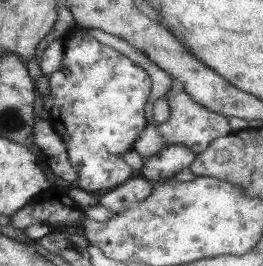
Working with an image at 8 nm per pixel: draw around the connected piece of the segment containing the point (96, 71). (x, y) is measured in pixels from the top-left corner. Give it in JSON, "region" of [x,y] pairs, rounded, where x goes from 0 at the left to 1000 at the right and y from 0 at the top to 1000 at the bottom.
{"region":[[[270,113],[236,147],[247,169],[236,252],[209,271],[190,267],[183,282],[186,335],[202,365],[186,462],[240,519],[266,579],[270,620],[297,643],[297,673],[281,695],[327,722],[422,703],[433,711],[502,669],[506,632],[475,613],[468,575],[506,564],[506,538],[563,466],[551,447],[551,387],[574,357],[574,297],[559,267],[513,244],[490,214],[384,165],[316,113]]]}

